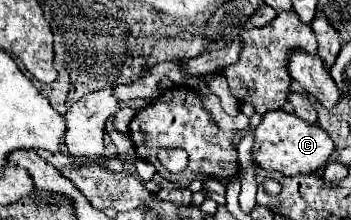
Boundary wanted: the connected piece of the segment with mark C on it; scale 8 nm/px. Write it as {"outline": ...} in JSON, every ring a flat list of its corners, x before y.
{"outline":[[281,109,269,111,255,129,253,161,263,169,273,169,289,177,299,173,319,171,327,163,333,151,335,151,335,143,327,131,323,131,319,125,307,123,295,113,285,113]]}

